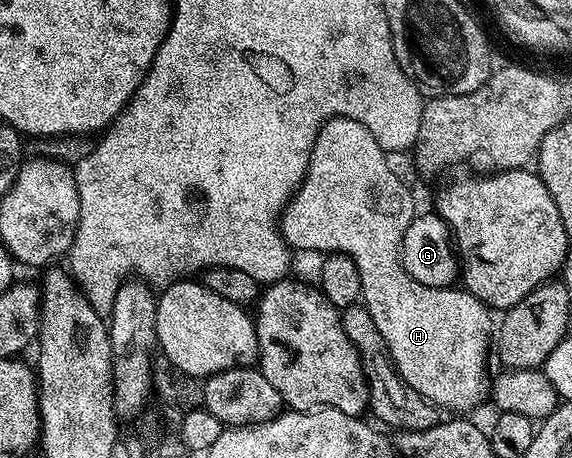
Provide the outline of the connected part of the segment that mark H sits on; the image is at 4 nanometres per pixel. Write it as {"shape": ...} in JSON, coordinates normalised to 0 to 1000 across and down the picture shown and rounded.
{"shape":[[[584,255],[575,260],[565,275],[558,279],[551,310],[547,312],[547,330],[540,347],[540,365],[537,380],[530,384],[530,397],[523,404],[523,415],[516,428],[509,432],[500,456],[495,459],[486,476],[484,489],[488,507],[495,513],[495,524],[502,528],[510,546],[521,544],[552,544],[558,557],[575,552],[601,552],[610,557],[610,566],[617,566],[617,574],[624,574],[624,600],[631,609],[631,635],[635,646],[631,664],[645,679],[645,688],[652,688],[652,705],[659,705],[659,723],[666,723],[666,740],[673,740],[673,758],[684,775],[684,790],[691,795],[691,806],[701,819],[701,828],[708,836],[715,836],[715,845],[724,849],[752,876],[755,884],[769,895],[790,893],[790,904],[816,906],[822,893],[830,893],[843,880],[844,867],[855,858],[855,821],[851,823],[851,760],[860,760],[862,745],[851,738],[851,725],[860,725],[862,701],[858,710],[860,677],[844,659],[836,657],[825,640],[816,638],[809,627],[783,627],[780,631],[766,631],[764,627],[743,627],[743,618],[729,618],[729,609],[722,609],[722,600],[715,600],[715,592],[708,592],[705,570],[698,563],[698,544],[705,537],[705,515],[708,513],[708,496],[715,496],[715,487],[729,469],[726,456],[726,439],[719,432],[719,421],[712,415],[713,397],[706,389],[696,386],[680,369],[675,356],[677,336],[671,334],[668,321],[659,312],[659,303],[652,303],[652,295],[645,295],[645,277],[638,277],[631,269],[624,269],[608,255]]]}

